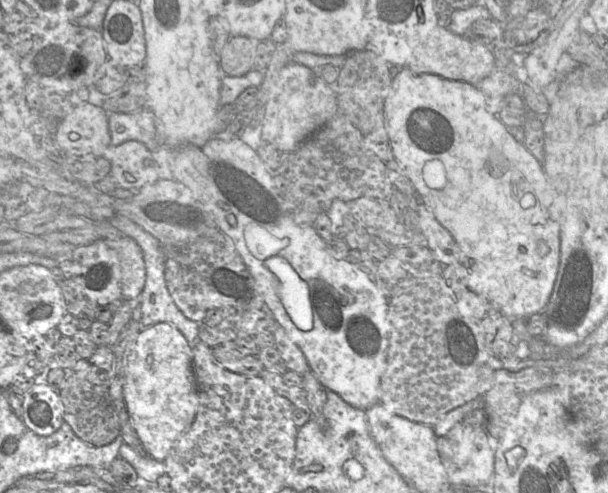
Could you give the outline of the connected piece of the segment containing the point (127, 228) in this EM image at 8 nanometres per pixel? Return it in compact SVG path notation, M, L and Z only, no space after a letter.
M116 215L113 219L109 220L111 220L113 225L125 236L134 239L143 251L146 268L146 281L141 296L139 297L139 303L141 305L141 326L149 328L158 323L170 324L176 327L183 334L191 347L194 347L199 342L198 329L200 323L188 319L179 310L169 294L165 280L165 247L150 233L123 215Z

